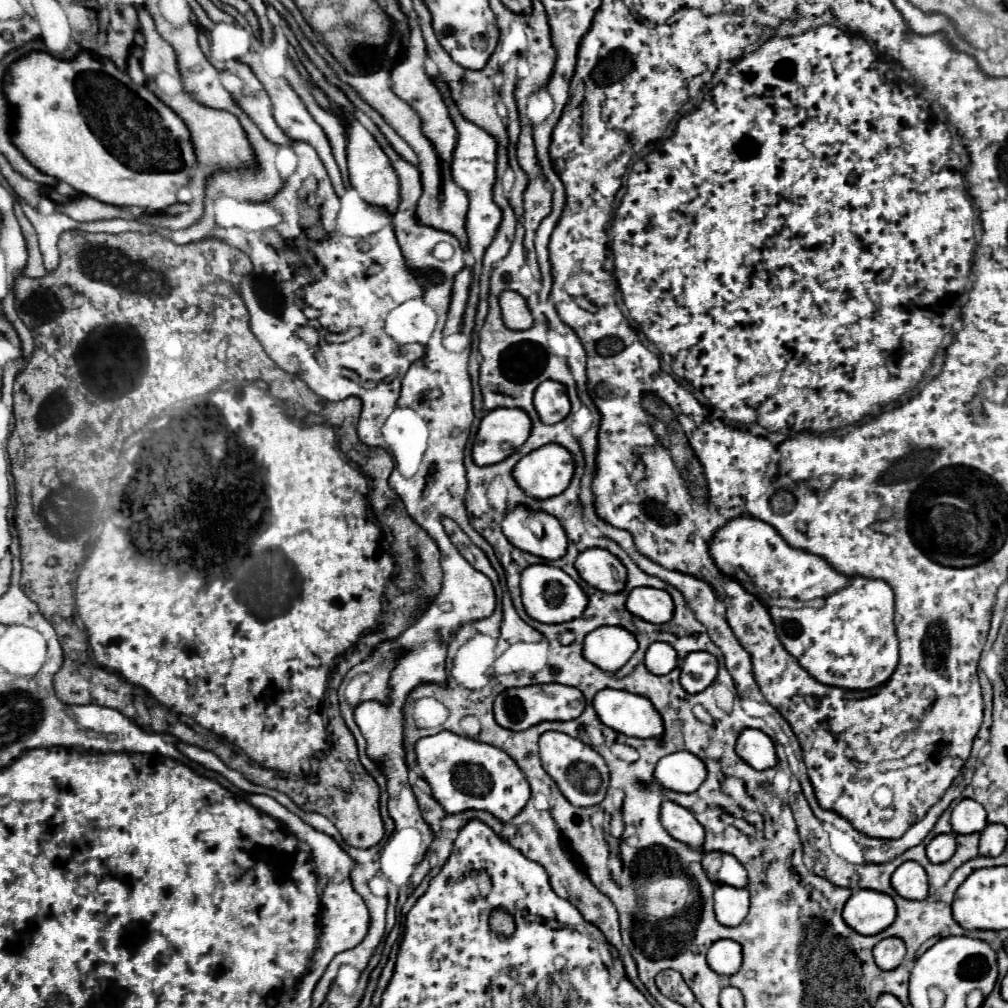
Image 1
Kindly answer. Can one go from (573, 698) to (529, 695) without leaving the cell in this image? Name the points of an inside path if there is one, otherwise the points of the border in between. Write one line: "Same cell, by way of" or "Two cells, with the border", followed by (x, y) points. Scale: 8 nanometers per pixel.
Same cell, by way of (552, 703)

